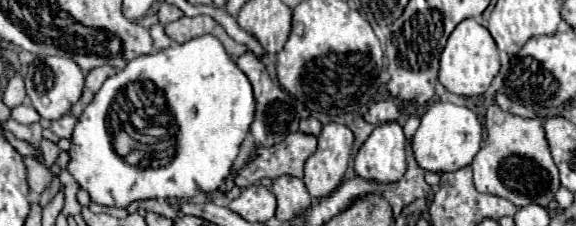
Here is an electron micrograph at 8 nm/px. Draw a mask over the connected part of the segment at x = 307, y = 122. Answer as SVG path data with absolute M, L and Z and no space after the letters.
M308 117L308 119L302 119L300 121L300 131L302 133L308 133L308 135L318 135L322 129L322 123L314 117Z

